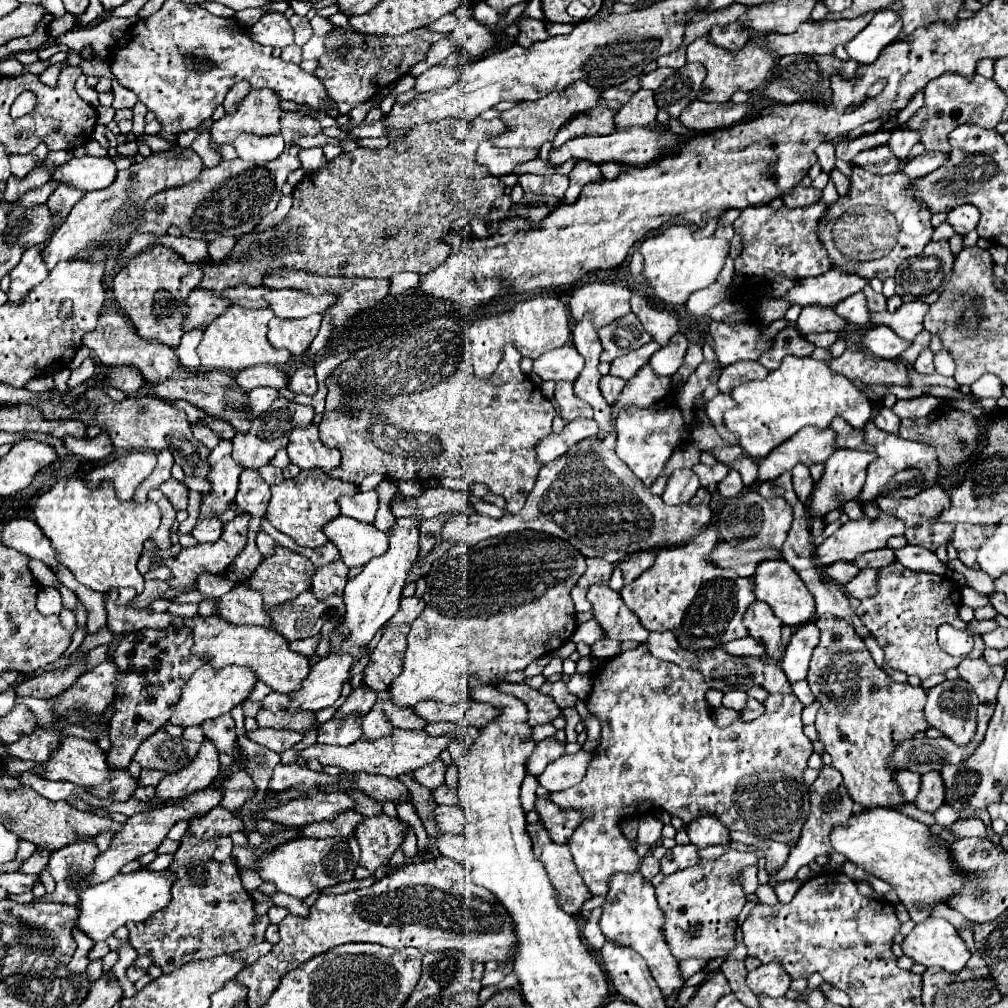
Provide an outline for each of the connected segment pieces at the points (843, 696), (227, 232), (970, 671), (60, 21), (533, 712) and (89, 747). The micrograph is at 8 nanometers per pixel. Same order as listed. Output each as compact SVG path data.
M826 614L816 620L816 626L820 630L820 642L810 660L808 684L822 704L816 716L816 730L824 742L824 750L832 756L832 766L840 770L854 802L864 804L864 808L898 804L902 802L900 792L892 784L892 772L888 772L886 760L900 740L928 728L924 720L926 692L908 682L896 684L880 670L866 650L864 640L846 620Z
M290 146L282 152L282 156L278 156L272 162L246 162L246 160L222 160L216 168L204 168L202 174L178 188L168 188L162 190L158 194L154 194L146 206L144 206L144 224L136 230L136 232L154 232L154 234L164 234L168 230L170 224L176 224L182 228L184 236L190 238L204 238L208 242L212 242L218 236L242 236L246 232L250 232L268 212L272 212L280 200L280 190L286 184L286 178L290 172L300 168L300 158L298 154L302 152L300 146Z
M978 658L978 660L962 660L962 664L956 668L960 678L970 682L980 704L978 704L978 716L976 716L976 734L972 736L972 740L968 742L970 744L980 744L984 740L984 732L986 732L986 726L988 726L988 718L992 716L994 708L996 708L996 694L998 694L998 688L1002 684L1002 678L1004 678L1004 672L1006 672L1006 666L990 666L984 658Z
M66 14L64 18L54 18L48 26L50 26L48 28L50 30L48 38L58 38L58 36L62 36L62 34L66 34L66 32L70 32L74 28L74 16Z
M544 694L528 700L526 706L528 706L528 724L530 726L548 724L556 716L560 716L560 708L556 706L556 702L550 696L544 696Z
M76 736L62 738L60 744L52 750L52 756L46 762L36 764L34 772L42 778L48 778L48 780L68 780L76 786L90 786L92 792L96 794L96 798L112 796L116 802L124 802L136 790L136 780L130 778L126 770L108 772L106 754L98 748L96 742L88 742L88 740L82 740Z

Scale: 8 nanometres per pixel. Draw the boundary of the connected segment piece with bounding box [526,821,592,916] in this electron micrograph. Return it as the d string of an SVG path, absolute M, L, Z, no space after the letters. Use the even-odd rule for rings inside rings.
M541 821L527 824L526 830L534 840L532 844L536 858L544 864L550 884L558 892L560 906L564 908L564 912L578 916L582 904L590 900L592 894L584 886L584 880L580 880L572 854L564 844L552 844L552 840L548 840L548 832L544 832Z

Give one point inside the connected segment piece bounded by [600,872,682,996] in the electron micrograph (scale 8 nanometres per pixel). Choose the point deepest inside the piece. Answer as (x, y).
(630, 915)

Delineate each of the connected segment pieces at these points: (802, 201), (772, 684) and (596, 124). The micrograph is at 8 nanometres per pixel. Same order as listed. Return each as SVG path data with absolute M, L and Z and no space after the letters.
M798 184L798 186L792 188L792 192L786 192L786 194L782 196L782 200L784 200L784 204L786 204L788 208L796 208L796 206L804 208L804 206L808 206L808 204L818 202L820 196L822 196L820 190L814 190L812 186L810 186L810 188L804 188L802 184Z
M766 662L762 688L768 694L786 694L786 692L792 692L792 686L788 684L788 678L784 676L784 670L776 662Z
M598 106L594 108L592 112L586 112L586 114L580 114L576 118L572 118L570 122L566 122L556 138L554 138L554 144L552 148L558 148L564 144L564 140L570 140L572 136L582 136L582 134L608 134L608 132L614 132L616 130L616 124L614 124L614 110L608 110L606 106Z

